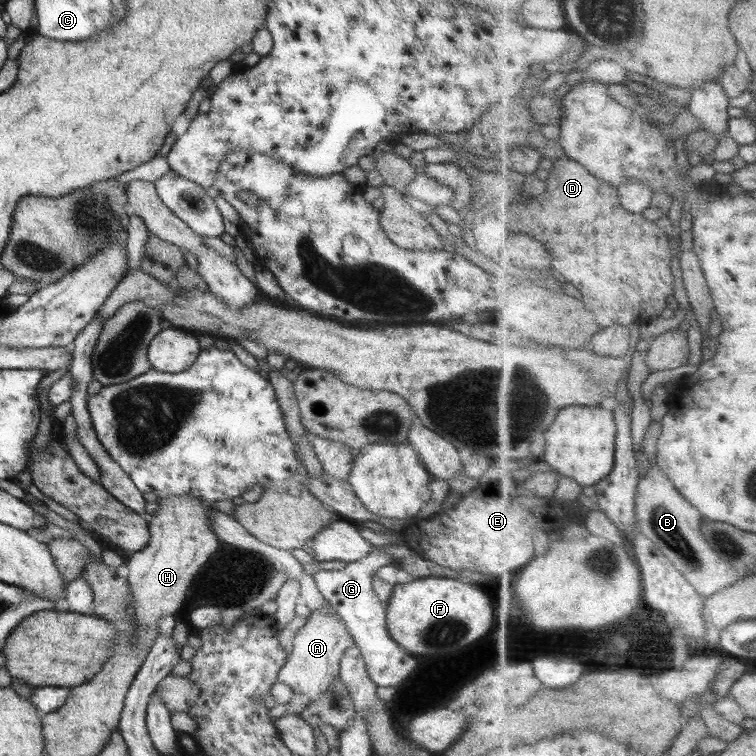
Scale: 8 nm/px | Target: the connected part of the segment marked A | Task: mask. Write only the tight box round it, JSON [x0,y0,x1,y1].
[278,602,354,704]

